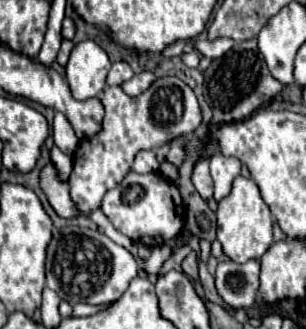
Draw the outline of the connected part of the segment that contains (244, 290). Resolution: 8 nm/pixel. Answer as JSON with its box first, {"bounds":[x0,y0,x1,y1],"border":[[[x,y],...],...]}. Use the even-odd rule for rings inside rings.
{"bounds":[216,261,260,309],"border":[[[220,261],[216,267],[216,289],[232,309],[246,309],[256,301],[260,289],[260,263]]]}

